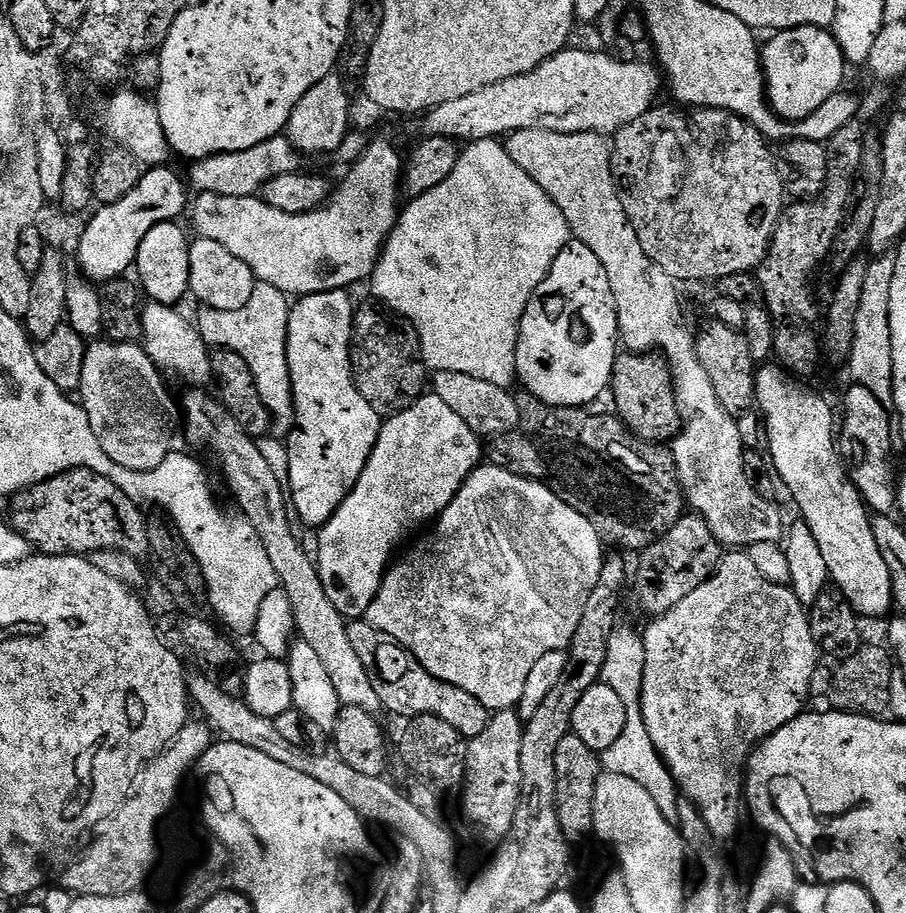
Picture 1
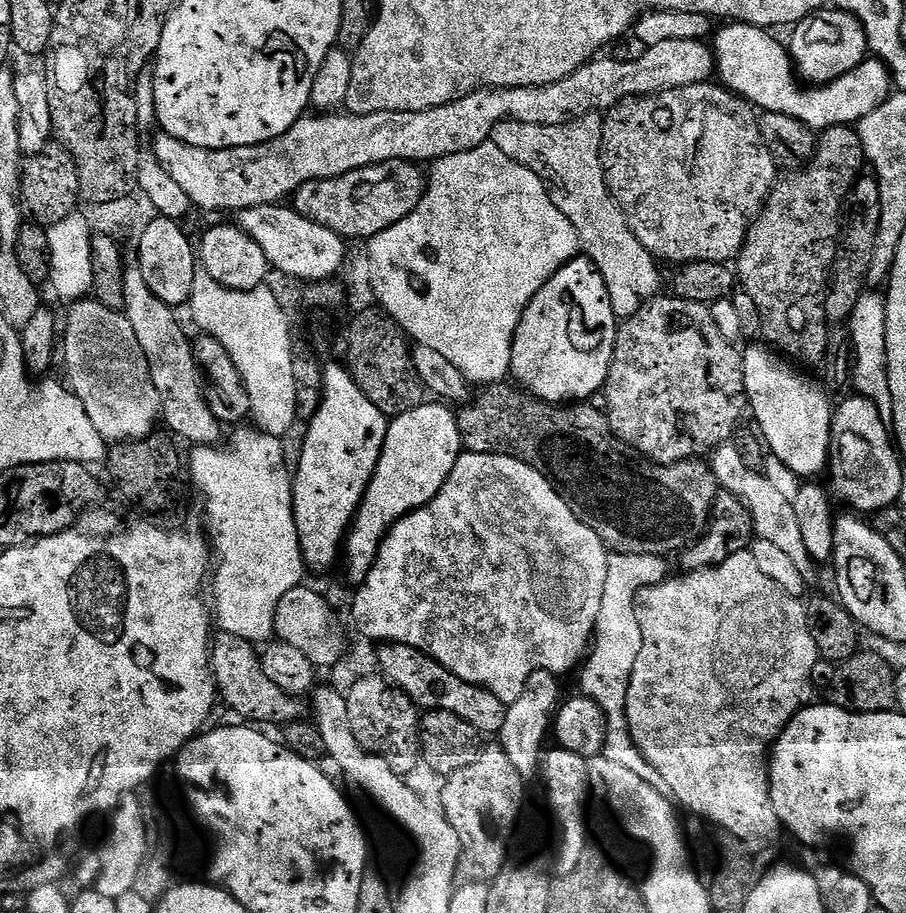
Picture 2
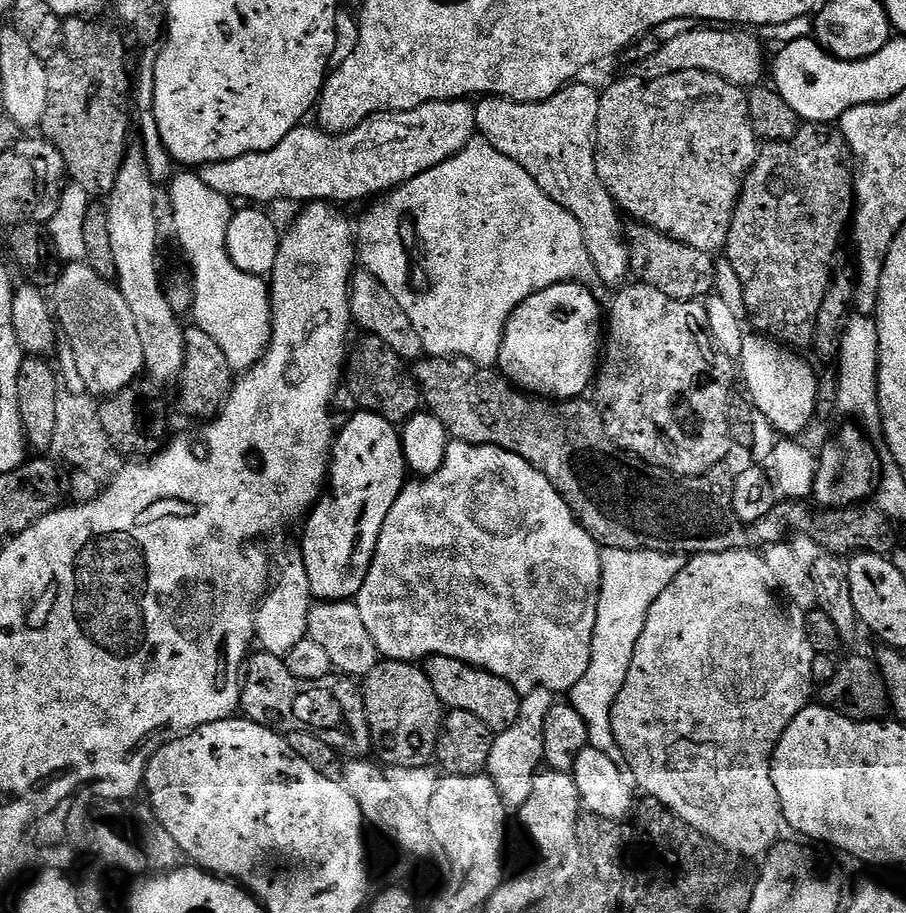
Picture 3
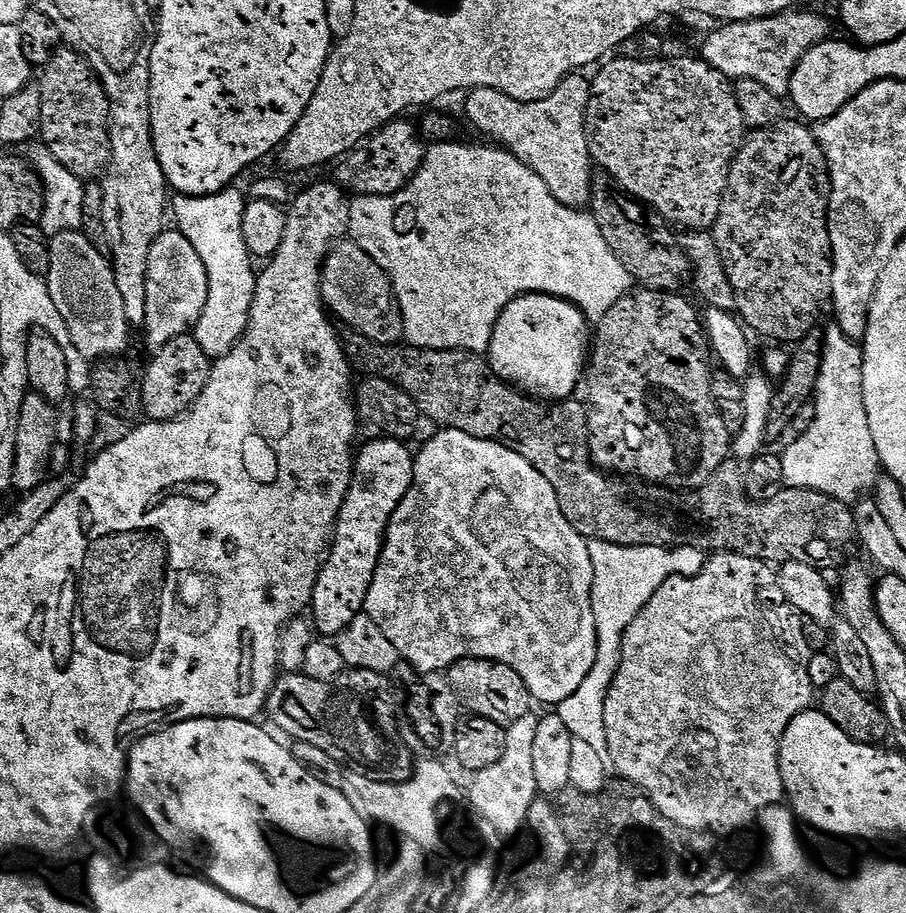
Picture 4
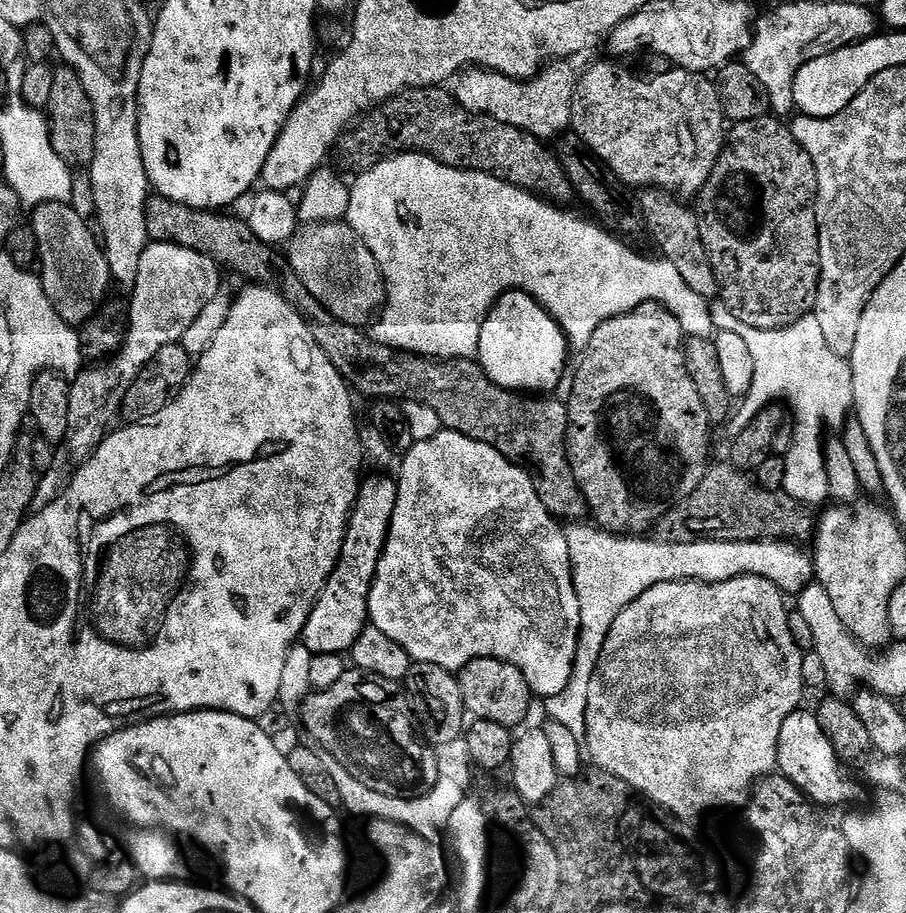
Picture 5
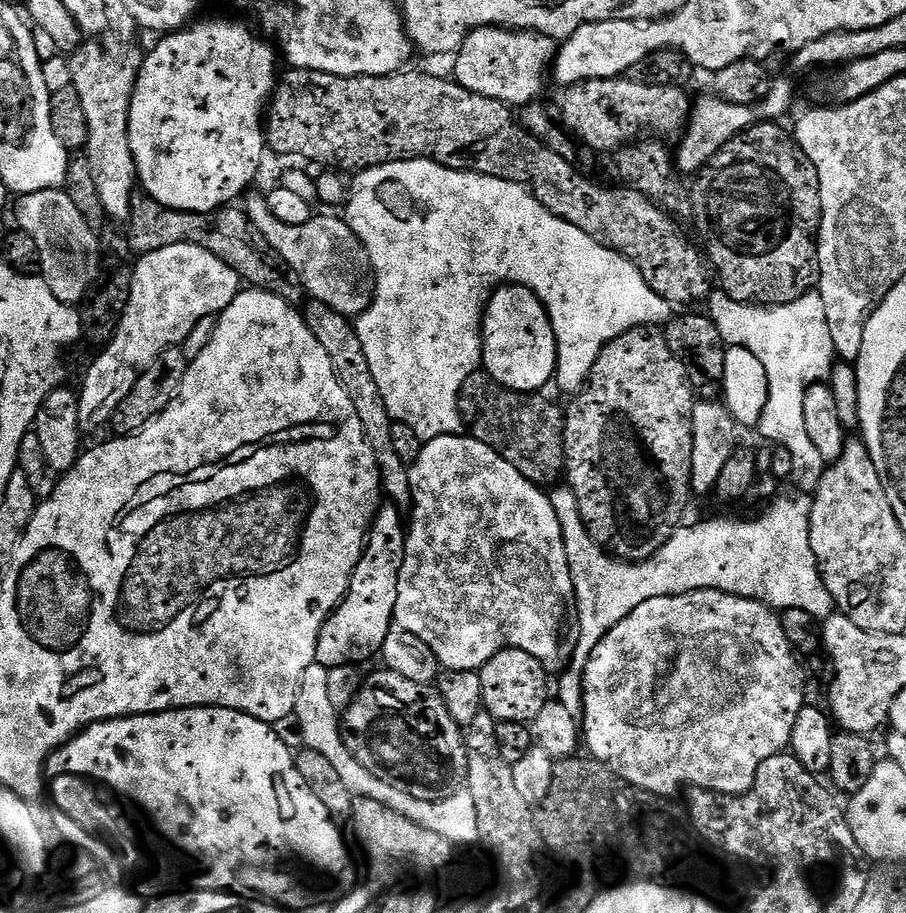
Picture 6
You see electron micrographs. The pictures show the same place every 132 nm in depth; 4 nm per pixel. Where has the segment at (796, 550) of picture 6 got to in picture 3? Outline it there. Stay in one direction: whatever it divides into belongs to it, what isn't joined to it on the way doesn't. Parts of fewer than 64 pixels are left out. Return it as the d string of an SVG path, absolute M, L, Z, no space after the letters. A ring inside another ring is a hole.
M605 548L600 553L600 601L592 639L592 657L586 674L582 674L581 680L572 688L570 703L586 724L589 745L602 750L602 754L615 764L623 765L624 755L614 738L612 707L622 690L622 682L626 682L630 658L634 656L634 646L638 644L642 626L646 626L650 606L654 606L658 594L678 578L685 563L685 557L675 552Z

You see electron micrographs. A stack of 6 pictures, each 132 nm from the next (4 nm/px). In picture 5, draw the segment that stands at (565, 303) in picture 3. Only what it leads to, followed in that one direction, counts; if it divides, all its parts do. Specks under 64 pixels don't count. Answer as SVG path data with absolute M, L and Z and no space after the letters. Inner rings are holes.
M508 292L482 326L478 363L498 386L521 394L552 394L564 376L570 345L559 322L525 292Z

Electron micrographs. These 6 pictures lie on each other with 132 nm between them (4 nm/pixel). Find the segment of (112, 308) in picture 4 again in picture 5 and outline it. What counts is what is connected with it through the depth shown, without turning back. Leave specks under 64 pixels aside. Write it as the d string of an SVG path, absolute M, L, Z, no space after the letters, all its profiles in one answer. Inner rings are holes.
M71 203L44 204L31 213L30 226L40 247L39 275L44 282L46 298L58 310L62 322L83 326L100 311L109 299L108 284L113 283L110 266L97 233L90 229L89 221L78 218Z

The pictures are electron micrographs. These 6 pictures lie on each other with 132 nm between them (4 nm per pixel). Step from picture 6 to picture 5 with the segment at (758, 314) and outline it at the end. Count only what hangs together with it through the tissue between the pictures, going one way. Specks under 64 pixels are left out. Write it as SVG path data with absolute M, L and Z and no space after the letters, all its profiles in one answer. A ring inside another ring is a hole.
M716 302L712 304L712 322L719 331L733 332L746 341L746 346L752 348L757 369L762 370L762 380L788 399L786 404L794 424L796 420L796 429L792 432L792 445L784 456L786 482L782 491L809 506L827 505L830 497L824 461L824 424L828 428L843 429L853 411L851 363L826 346L822 326L818 326L814 314L803 316L788 328L767 332L738 322L723 302Z

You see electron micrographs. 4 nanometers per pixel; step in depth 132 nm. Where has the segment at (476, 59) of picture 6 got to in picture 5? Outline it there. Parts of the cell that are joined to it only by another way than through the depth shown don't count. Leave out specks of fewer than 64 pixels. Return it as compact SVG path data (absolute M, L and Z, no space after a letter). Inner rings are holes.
M553 62L541 68L539 74L530 80L515 80L506 74L473 66L459 73L455 81L456 103L474 114L506 122L506 126L526 130L539 140L552 142L565 135L572 126L572 103L578 72L570 65L568 62Z

